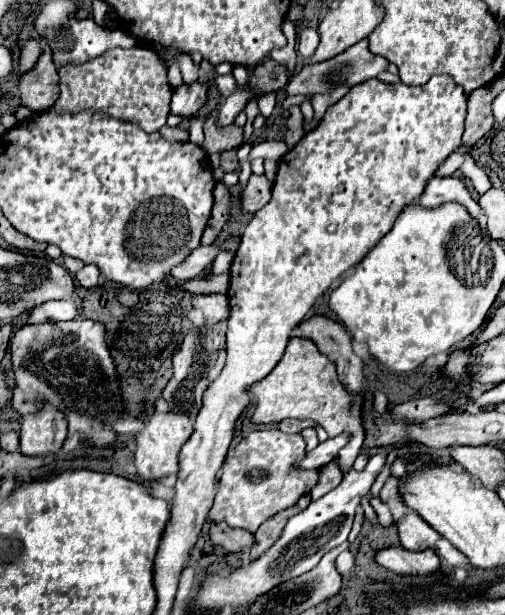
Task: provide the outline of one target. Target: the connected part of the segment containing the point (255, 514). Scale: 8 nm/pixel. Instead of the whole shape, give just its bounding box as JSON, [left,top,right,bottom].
[210,428,318,532]

